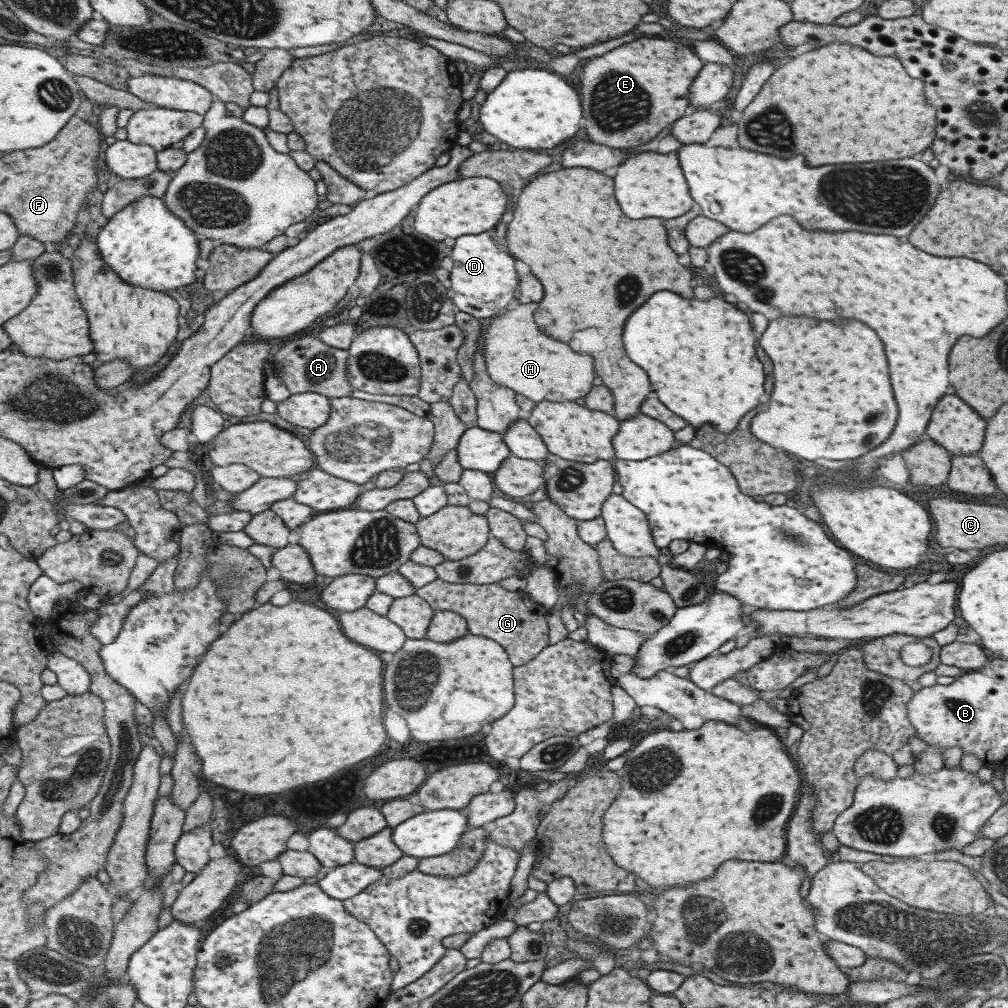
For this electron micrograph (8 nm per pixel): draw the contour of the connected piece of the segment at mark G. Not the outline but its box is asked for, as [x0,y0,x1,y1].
[414,579,549,666]

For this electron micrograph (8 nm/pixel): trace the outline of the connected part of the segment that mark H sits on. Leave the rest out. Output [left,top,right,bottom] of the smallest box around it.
[483,304,593,402]

